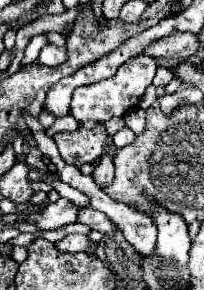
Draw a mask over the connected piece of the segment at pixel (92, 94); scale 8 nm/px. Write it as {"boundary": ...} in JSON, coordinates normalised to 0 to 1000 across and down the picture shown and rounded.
{"boundary":[[[716,190],[657,197],[657,203],[618,210],[608,224],[588,224],[569,259],[549,259],[539,272],[520,272],[500,286],[382,300],[353,321],[343,397],[392,424],[402,417],[529,417],[549,403],[608,403],[608,390],[627,390],[637,376],[657,376],[676,362],[696,321],[745,286],[755,252],[765,252],[765,217],[745,197],[716,197]]]}

